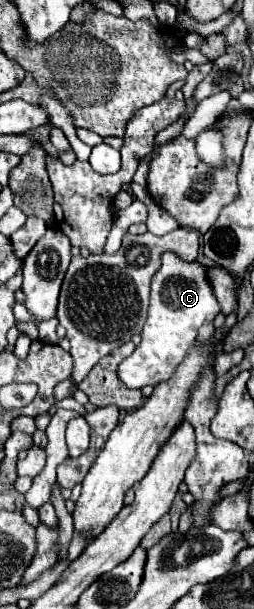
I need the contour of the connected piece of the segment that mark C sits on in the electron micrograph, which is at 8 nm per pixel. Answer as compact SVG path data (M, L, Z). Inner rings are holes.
M165 253L161 269L151 281L151 305L149 317L141 331L141 343L133 355L119 365L119 379L129 389L141 389L145 385L155 387L167 381L191 349L197 329L205 321L213 321L219 311L221 307L207 279L207 267L197 261L183 263L175 253Z

